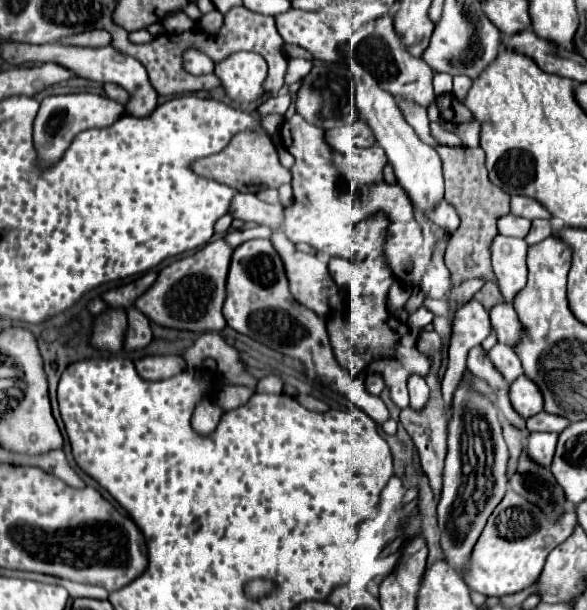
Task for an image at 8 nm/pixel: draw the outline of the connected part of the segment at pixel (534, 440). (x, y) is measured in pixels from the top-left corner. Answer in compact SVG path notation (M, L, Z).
M531 433L527 455L541 467L549 467L557 443L557 433Z

